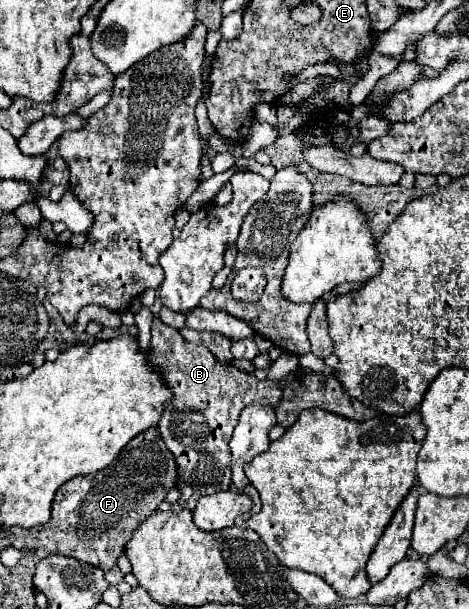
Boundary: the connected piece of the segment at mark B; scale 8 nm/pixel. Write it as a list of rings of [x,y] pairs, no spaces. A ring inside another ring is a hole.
[[[155,317],[151,327],[149,363],[163,375],[165,385],[173,391],[173,399],[165,403],[157,427],[167,449],[177,461],[179,503],[183,509],[193,511],[199,497],[231,487],[229,439],[239,421],[241,409],[257,401],[259,405],[275,407],[281,399],[279,381],[297,371],[299,359],[297,355],[283,351],[279,359],[271,363],[267,379],[257,381],[253,373],[243,373],[231,363],[219,363],[203,345],[183,341],[177,329],[163,325],[161,319]]]

